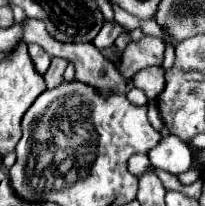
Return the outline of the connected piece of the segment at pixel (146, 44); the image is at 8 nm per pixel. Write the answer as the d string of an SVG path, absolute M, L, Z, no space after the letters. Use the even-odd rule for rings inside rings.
M144 36L138 42L130 42L122 54L122 62L118 70L122 74L124 68L124 78L134 78L134 74L144 68L162 66L164 50L166 50L164 42L154 36Z

